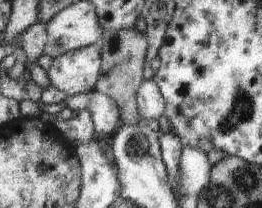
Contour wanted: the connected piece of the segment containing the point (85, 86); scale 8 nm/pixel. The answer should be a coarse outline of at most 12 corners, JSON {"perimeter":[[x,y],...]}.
{"perimeter":[[99,43],[52,59],[47,77],[68,96],[95,88]]}

